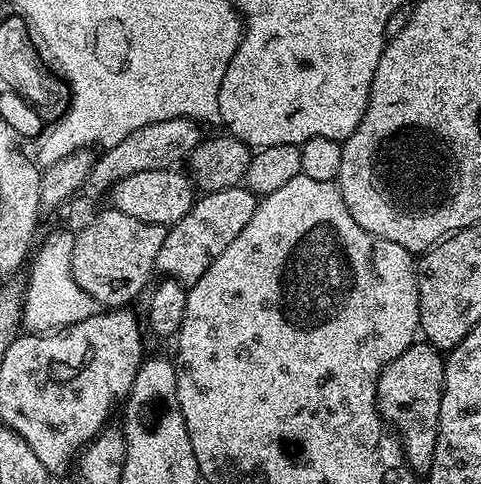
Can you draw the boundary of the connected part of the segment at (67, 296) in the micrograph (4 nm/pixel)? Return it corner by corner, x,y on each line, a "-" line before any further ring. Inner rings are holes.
51,231
47,235
47,240
43,244
38,244
37,250
34,252
33,258
30,260
31,272
27,275
27,287
22,292
23,296
23,322
22,326
31,333
46,333
49,331
57,331
60,327
68,327
69,325
77,325
77,321
85,321
89,317
93,317
97,313
97,304
93,297
89,297
89,293
85,293
85,289
81,289
81,285
77,285
77,281
71,272
71,254
73,253
73,245
75,244
76,232
72,231

